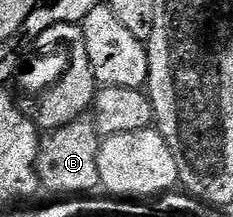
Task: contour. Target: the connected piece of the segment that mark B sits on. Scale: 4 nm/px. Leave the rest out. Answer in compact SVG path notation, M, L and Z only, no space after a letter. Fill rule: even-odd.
M88 116L47 131L40 139L40 151L36 157L36 175L40 177L40 186L52 194L64 194L60 196L80 196L76 194L88 194L97 189L100 186L98 152L101 141L95 121Z

